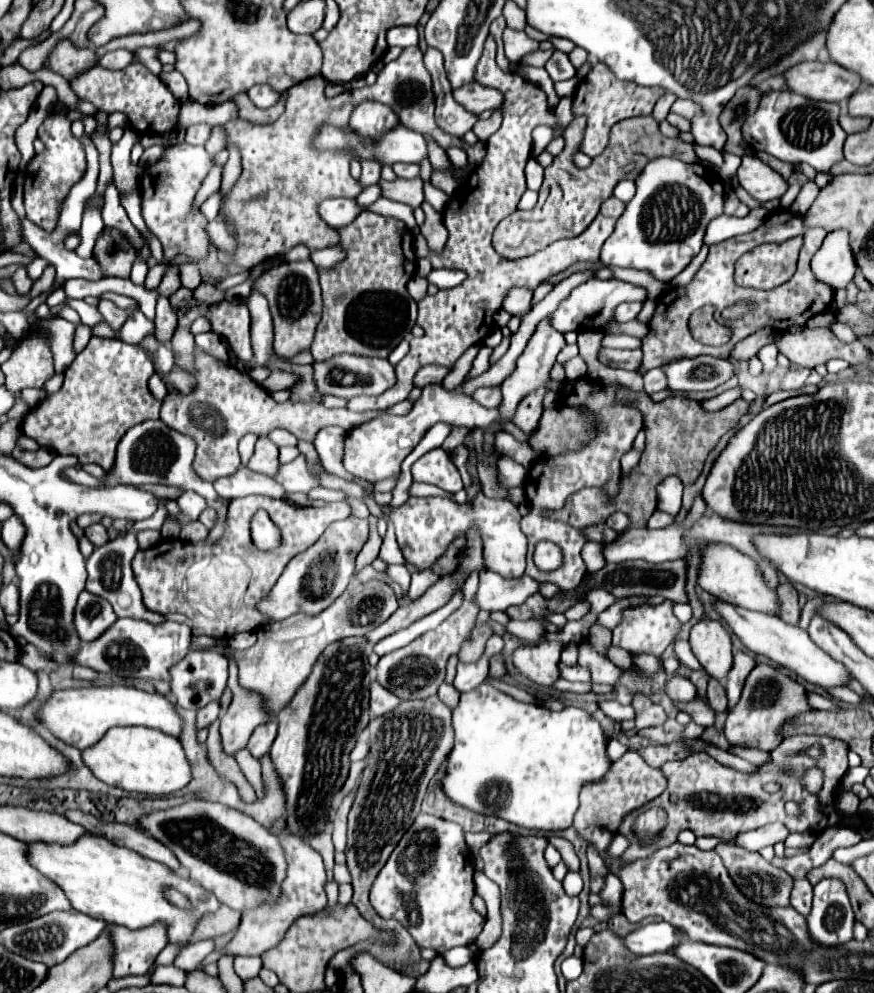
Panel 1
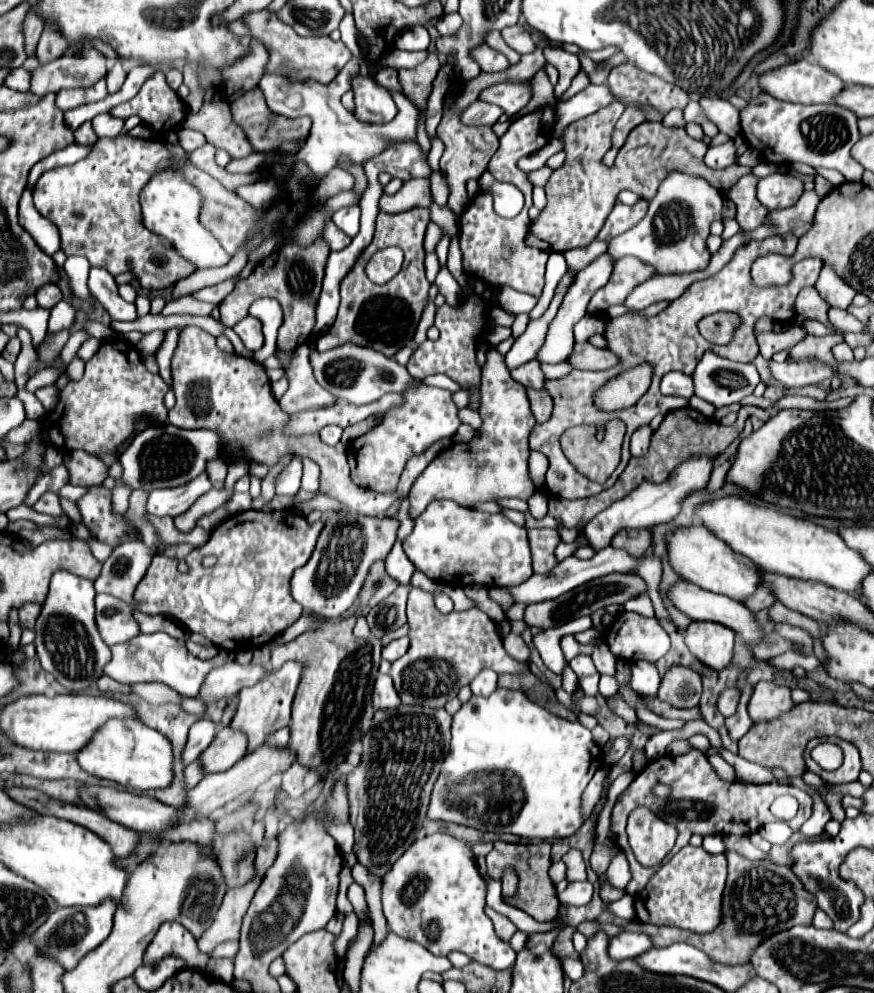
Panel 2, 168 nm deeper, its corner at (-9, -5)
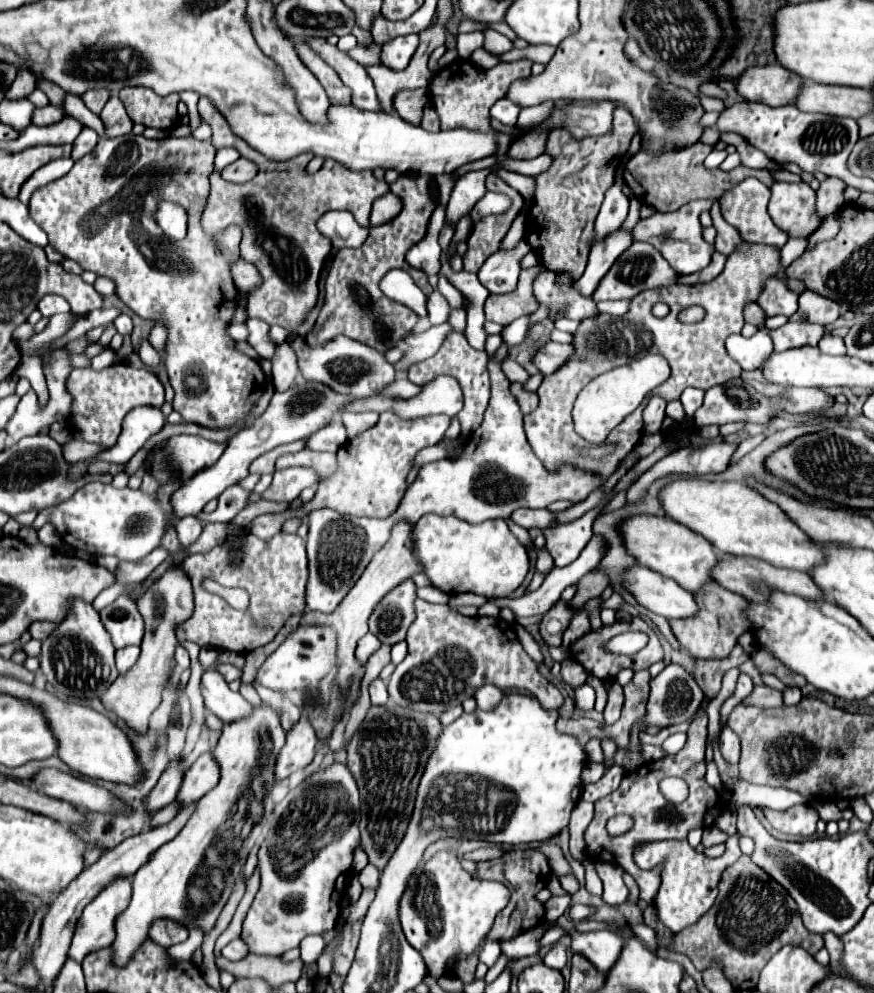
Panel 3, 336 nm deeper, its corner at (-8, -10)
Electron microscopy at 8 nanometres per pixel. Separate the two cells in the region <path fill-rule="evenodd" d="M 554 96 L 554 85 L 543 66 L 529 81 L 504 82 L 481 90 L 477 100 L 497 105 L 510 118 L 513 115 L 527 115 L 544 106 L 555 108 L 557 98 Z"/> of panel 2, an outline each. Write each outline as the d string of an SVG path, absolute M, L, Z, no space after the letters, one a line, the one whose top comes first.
M545 66L529 79L531 97L526 106L518 111L515 115L524 116L533 111L540 110L544 106L552 106L555 108L557 98L554 97L554 85L549 80L548 74L545 71Z
M504 82L481 90L477 100L483 104L494 104L504 110L510 118L521 111L531 97L530 82Z

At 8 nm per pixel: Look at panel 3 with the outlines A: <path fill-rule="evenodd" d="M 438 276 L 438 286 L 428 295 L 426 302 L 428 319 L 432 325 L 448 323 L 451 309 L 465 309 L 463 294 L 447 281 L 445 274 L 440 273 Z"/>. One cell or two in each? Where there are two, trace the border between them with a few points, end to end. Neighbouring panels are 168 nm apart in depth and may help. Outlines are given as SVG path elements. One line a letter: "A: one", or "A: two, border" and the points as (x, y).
A: two, border (436, 288), (445, 298), (452, 308)

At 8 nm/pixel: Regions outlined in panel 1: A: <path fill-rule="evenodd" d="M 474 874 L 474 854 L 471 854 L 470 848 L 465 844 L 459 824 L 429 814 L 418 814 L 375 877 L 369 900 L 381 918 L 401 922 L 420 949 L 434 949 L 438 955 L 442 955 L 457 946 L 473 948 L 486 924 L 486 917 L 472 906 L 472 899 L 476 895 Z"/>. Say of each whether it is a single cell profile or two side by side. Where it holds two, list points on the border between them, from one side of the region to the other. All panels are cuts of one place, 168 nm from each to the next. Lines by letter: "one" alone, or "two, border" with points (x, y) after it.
A: one

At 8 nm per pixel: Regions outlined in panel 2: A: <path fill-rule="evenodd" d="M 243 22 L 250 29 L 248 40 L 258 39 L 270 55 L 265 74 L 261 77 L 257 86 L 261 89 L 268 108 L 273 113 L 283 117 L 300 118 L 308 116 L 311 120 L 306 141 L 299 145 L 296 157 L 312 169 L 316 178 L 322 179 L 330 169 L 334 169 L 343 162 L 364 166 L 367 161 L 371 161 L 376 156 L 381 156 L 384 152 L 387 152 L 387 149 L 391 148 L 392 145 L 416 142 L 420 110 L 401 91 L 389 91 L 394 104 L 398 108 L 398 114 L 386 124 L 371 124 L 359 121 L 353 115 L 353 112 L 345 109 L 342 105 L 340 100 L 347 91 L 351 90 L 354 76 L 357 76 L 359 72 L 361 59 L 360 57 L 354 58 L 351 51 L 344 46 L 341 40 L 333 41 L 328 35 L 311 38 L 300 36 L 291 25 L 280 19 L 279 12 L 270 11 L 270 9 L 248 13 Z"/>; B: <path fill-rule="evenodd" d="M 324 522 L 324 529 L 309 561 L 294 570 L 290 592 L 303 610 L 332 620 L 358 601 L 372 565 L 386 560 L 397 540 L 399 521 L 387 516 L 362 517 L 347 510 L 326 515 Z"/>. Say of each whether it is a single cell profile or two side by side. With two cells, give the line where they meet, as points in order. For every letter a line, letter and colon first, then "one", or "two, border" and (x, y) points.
A: two, border (352, 55), (326, 84), (312, 79), (292, 81), (278, 72), (265, 73)
B: one

